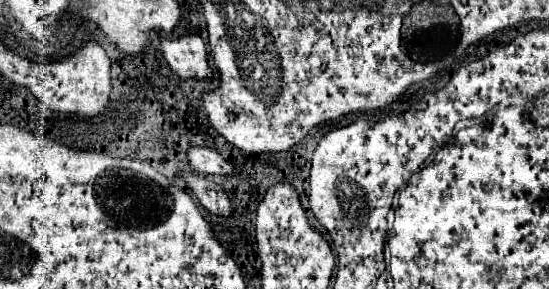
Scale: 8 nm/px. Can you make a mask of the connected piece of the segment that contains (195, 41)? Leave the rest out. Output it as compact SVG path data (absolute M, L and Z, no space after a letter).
M185 31L179 39L167 39L159 35L161 51L181 79L211 79L207 67L207 51L201 35L197 31Z

